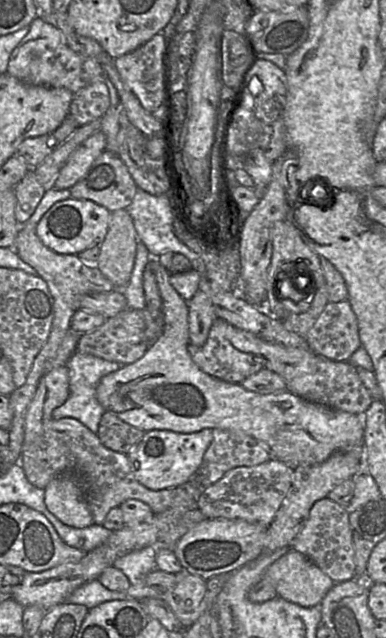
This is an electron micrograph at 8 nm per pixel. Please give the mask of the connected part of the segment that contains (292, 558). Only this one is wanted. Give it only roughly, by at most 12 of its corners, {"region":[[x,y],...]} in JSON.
{"region":[[293,549],[263,577],[277,597],[319,607],[335,584]]}

